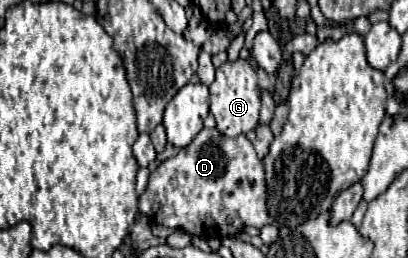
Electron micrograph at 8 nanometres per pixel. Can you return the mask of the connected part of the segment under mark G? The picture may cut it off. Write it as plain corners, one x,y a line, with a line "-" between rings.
237,59
235,63
223,63
217,69
215,81
209,85
209,109
217,121
217,131
225,137
237,137
253,131
259,125
259,107
261,99
255,69
243,59

